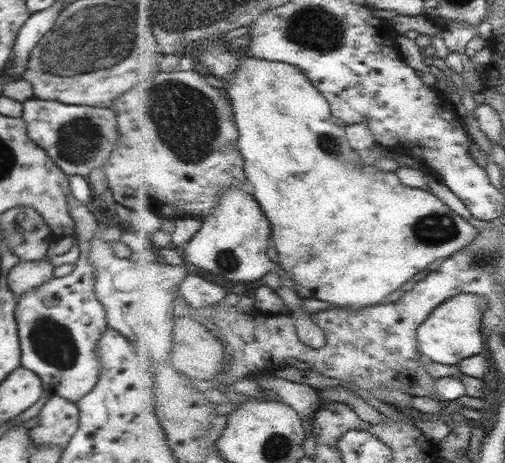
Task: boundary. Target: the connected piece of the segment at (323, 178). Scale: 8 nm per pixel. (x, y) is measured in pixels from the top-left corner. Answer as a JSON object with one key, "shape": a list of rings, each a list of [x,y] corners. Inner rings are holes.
{"shape":[[[246,49],[237,51],[243,64],[239,64],[239,70],[230,77],[231,86],[226,91],[234,104],[237,124],[241,130],[240,146],[247,160],[246,170],[249,176],[249,185],[260,201],[261,207],[272,221],[273,243],[278,250],[280,265],[278,270],[285,272],[295,284],[295,288],[301,296],[306,298],[317,298],[335,304],[338,307],[346,307],[350,310],[363,310],[373,305],[381,305],[387,302],[395,290],[399,290],[403,284],[411,279],[418,279],[419,272],[423,272],[437,262],[439,258],[451,258],[457,252],[464,250],[481,237],[482,224],[467,221],[455,210],[451,209],[444,200],[441,200],[431,189],[413,188],[407,186],[397,171],[380,170],[376,163],[368,165],[363,162],[364,154],[351,144],[346,127],[335,125],[337,117],[333,114],[332,104],[324,95],[309,74],[305,74],[297,64],[289,62],[277,62],[265,60],[259,56],[251,56]]]}

